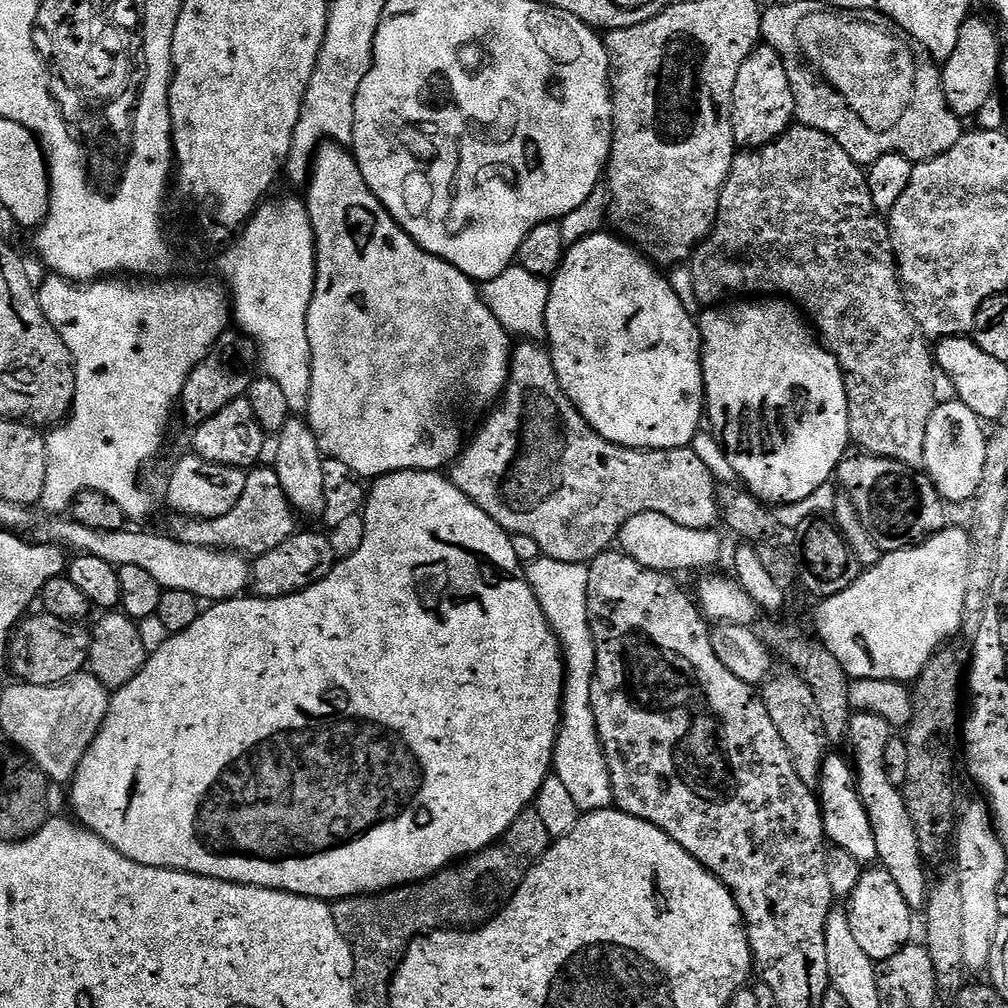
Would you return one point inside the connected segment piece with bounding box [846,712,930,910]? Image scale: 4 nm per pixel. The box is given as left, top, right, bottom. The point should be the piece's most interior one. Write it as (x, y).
(899, 853)

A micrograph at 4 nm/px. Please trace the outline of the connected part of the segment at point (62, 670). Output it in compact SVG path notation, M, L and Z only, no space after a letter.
M29 615L20 621L10 640L10 663L17 681L34 686L54 686L85 671L92 634L83 623L57 616Z

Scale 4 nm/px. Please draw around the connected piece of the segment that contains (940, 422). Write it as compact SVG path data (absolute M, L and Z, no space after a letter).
M949 399L949 404L937 403L934 414L930 418L930 426L926 426L926 450L924 451L923 471L932 479L932 485L940 492L949 505L971 501L978 490L978 481L982 479L982 465L986 463L986 435L985 425L980 417L970 410L970 406L959 400Z

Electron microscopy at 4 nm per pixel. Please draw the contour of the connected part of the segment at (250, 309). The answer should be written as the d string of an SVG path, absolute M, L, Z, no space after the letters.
M288 200L285 204L268 203L261 203L243 225L244 236L227 245L232 251L232 277L227 281L230 285L230 303L235 327L256 344L263 375L282 386L292 414L304 414L308 410L312 385L308 307L316 281L316 235L307 207L301 201L300 204L296 200Z

